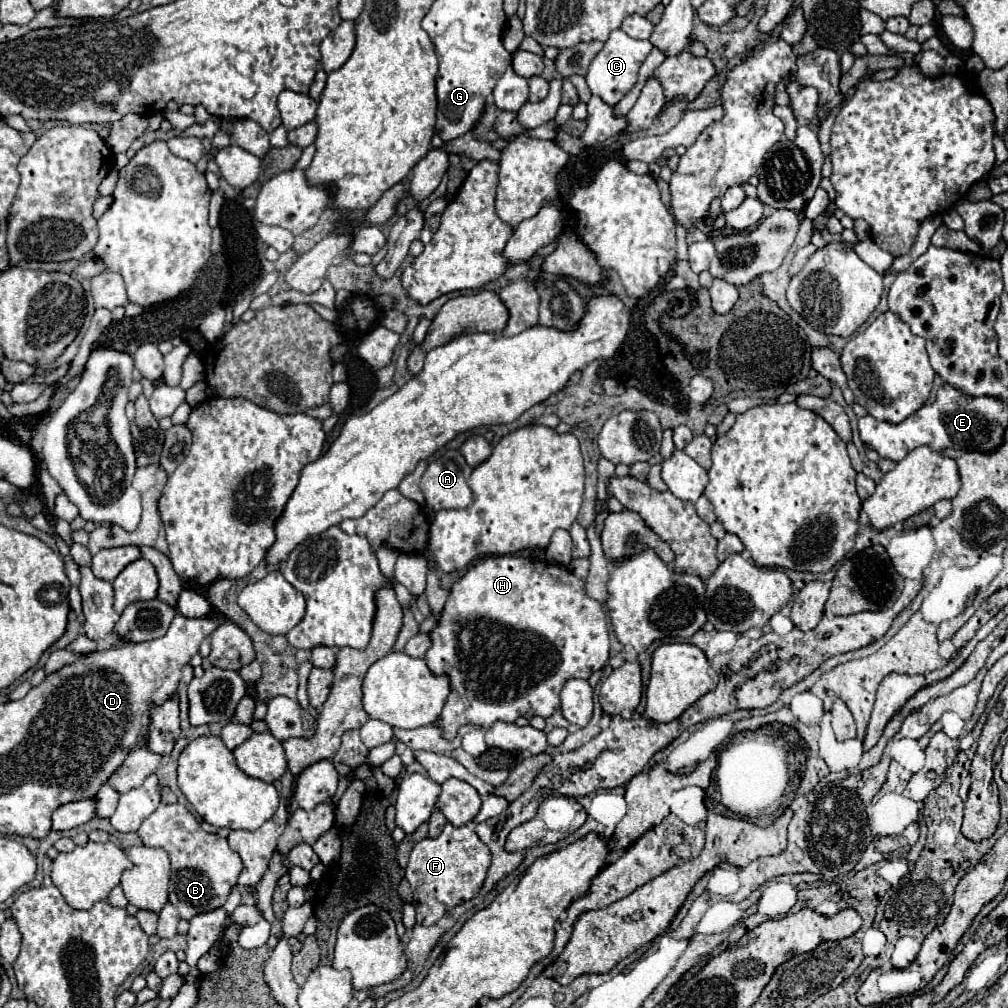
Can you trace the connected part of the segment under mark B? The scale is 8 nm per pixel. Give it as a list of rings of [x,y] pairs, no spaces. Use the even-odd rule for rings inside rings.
[[[160,805],[138,829],[142,843],[148,847],[160,847],[170,855],[172,875],[170,875],[170,895],[168,901],[178,909],[182,919],[192,919],[194,915],[214,911],[226,903],[232,887],[236,887],[238,875],[242,871],[242,861],[236,851],[230,849],[224,837],[206,833],[192,813],[176,805]]]

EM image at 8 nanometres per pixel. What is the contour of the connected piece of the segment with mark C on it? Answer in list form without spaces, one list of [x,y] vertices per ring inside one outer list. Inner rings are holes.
[[[616,29],[610,33],[610,39],[604,43],[604,49],[594,57],[594,61],[588,67],[586,83],[594,95],[598,95],[604,103],[616,105],[638,81],[638,69],[642,61],[650,55],[652,43],[650,41],[638,41],[628,37],[622,29]]]

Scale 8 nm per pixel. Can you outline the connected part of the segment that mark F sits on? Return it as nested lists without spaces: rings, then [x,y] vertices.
[[[446,823],[444,831],[436,839],[424,839],[416,843],[406,869],[406,879],[414,893],[412,905],[418,913],[416,923],[424,927],[434,925],[440,917],[446,915],[446,911],[476,897],[486,879],[490,859],[490,849],[480,841],[470,825],[454,827]]]

